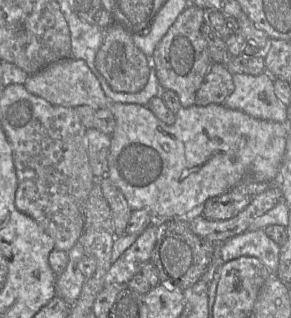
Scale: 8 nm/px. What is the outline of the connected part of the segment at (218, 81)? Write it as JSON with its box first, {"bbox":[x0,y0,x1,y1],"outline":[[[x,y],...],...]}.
{"bbox":[195,63,233,106],"outline":[[[212,63],[196,93],[195,104],[198,106],[222,104],[233,90],[233,75],[227,67]]]}

